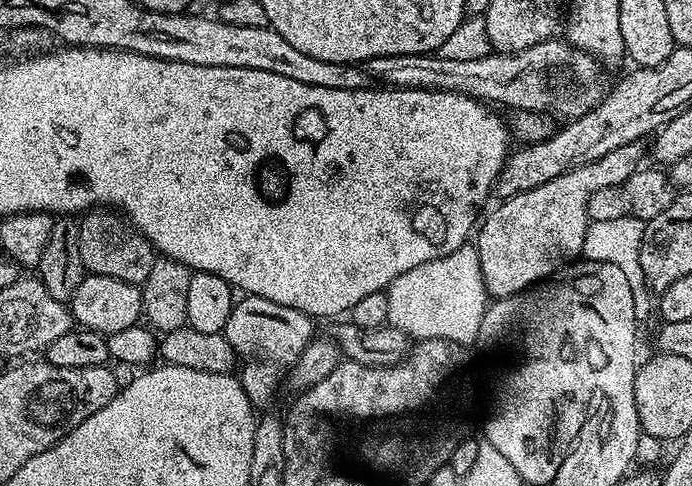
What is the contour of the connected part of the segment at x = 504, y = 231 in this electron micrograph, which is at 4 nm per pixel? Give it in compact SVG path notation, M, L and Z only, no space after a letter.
M643 143L618 146L618 150L610 150L610 154L602 154L602 158L586 166L578 166L566 174L558 174L558 178L550 178L550 182L546 182L543 186L534 186L534 190L526 190L509 200L500 200L497 208L485 220L483 217L474 236L474 247L489 297L503 298L527 292L529 288L555 277L561 269L571 265L582 253L582 242L586 238L586 230L590 223L588 217L590 196L603 187L623 186L641 167L640 159L643 156L646 156Z

